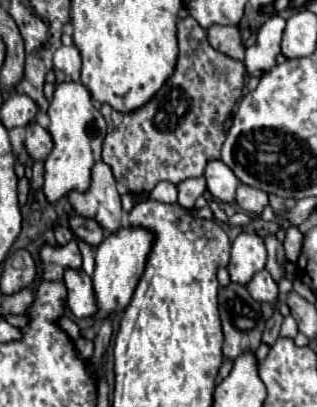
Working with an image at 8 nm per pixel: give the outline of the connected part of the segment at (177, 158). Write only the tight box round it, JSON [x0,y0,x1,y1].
[101,17,245,191]

